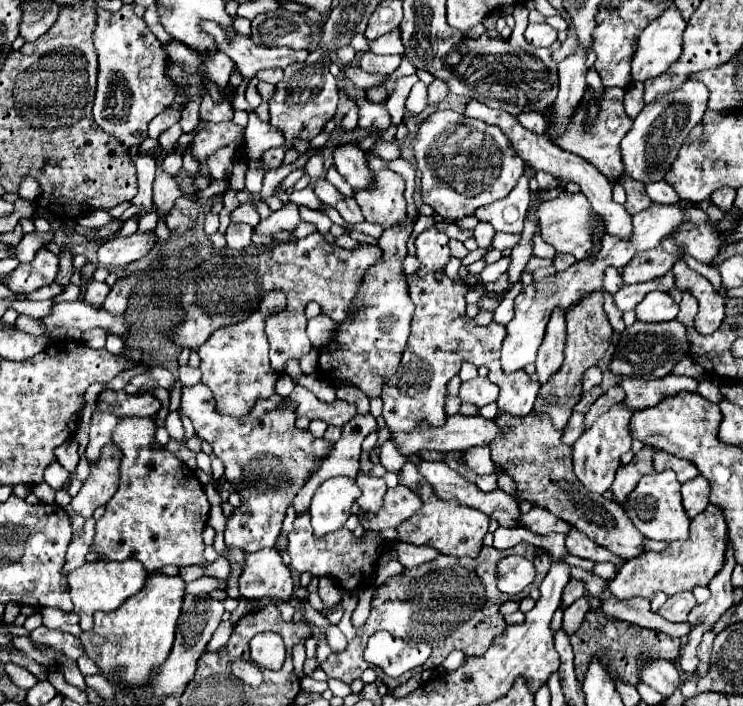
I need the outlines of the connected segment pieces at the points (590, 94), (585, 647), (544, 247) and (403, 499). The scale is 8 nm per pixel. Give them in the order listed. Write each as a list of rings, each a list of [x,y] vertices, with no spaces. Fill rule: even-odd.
[[[587,87],[585,95],[581,99],[581,105],[577,107],[573,119],[569,121],[569,127],[565,129],[565,133],[559,137],[553,137],[555,145],[559,145],[561,149],[565,149],[569,153],[583,157],[585,161],[595,165],[601,173],[605,173],[605,177],[609,177],[611,181],[615,181],[617,177],[623,175],[623,159],[621,159],[619,143],[627,135],[629,125],[633,123],[633,119],[627,117],[627,113],[623,109],[623,97],[625,97],[625,89],[621,89],[621,87],[605,87],[603,93],[595,93],[593,87]],[[589,103],[595,103],[599,107],[599,113],[591,121],[593,125],[587,123]]]
[[[593,611],[593,617],[597,617],[605,623],[591,625],[589,621],[585,621],[581,625],[581,629],[577,633],[573,633],[573,637],[571,637],[571,647],[575,653],[575,669],[577,669],[579,681],[583,681],[585,665],[589,665],[589,649],[597,649],[597,653],[601,653],[601,659],[609,667],[609,673],[613,679],[621,677],[623,681],[627,681],[631,685],[637,685],[637,681],[639,681],[639,667],[641,667],[643,659],[671,659],[671,661],[675,661],[679,657],[679,651],[681,651],[679,639],[671,639],[665,633],[641,629],[641,627],[635,627],[625,621],[607,619],[605,615],[597,613],[597,611]]]
[[[537,221],[537,228],[533,238],[533,255],[540,258],[547,258],[553,260],[556,250],[553,246],[546,243],[540,235],[539,221]]]
[[[397,485],[395,489],[389,489],[383,497],[383,507],[375,513],[373,519],[361,519],[361,525],[365,531],[375,529],[389,529],[401,525],[401,521],[409,519],[417,509],[421,507],[421,499],[407,489],[405,485]]]

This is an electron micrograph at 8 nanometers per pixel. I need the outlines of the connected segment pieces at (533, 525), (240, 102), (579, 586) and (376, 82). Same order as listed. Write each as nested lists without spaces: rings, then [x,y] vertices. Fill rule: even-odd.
[[[531,509],[529,513],[521,515],[521,527],[527,527],[529,531],[537,535],[549,535],[549,533],[563,533],[567,535],[571,531],[571,525],[561,521],[557,515],[545,511],[545,509]]]
[[[243,79],[243,81],[241,81],[241,84],[236,89],[236,94],[232,102],[232,105],[235,109],[248,113],[254,111],[254,109],[250,107],[245,98],[246,89],[251,81],[253,81],[253,79]]]
[[[569,579],[569,583],[563,589],[563,597],[561,597],[561,609],[571,607],[577,599],[581,599],[585,595],[585,583],[579,579]]]
[[[343,65],[343,73],[361,89],[369,91],[373,87],[381,87],[381,85],[387,85],[387,97],[393,93],[395,89],[395,81],[389,79],[387,75],[381,75],[381,73],[365,73],[361,67],[351,67],[351,65]]]

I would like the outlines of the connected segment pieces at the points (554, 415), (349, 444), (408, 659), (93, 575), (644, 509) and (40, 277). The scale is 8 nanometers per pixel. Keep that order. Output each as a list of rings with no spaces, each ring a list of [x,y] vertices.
[[[591,293],[585,301],[581,301],[579,305],[575,305],[569,313],[567,313],[567,343],[565,343],[565,365],[539,389],[539,397],[535,401],[535,409],[541,409],[543,413],[549,413],[553,427],[557,431],[563,431],[575,403],[581,399],[581,377],[583,373],[597,365],[597,361],[605,355],[605,351],[611,345],[611,325],[605,317],[603,311],[603,293]]]
[[[371,413],[367,415],[357,415],[353,421],[345,423],[343,427],[343,435],[341,439],[335,443],[335,447],[331,449],[329,457],[321,463],[321,469],[305,483],[305,487],[295,495],[293,505],[295,511],[301,513],[309,507],[313,493],[317,491],[317,487],[335,477],[335,475],[349,475],[349,477],[357,477],[359,471],[359,455],[361,455],[361,443],[363,439],[375,431],[375,417]]]
[[[377,631],[369,637],[363,659],[373,669],[381,669],[387,677],[401,677],[405,671],[423,665],[429,659],[429,653],[431,649],[425,643],[411,643],[397,639],[387,631]]]
[[[105,557],[97,561],[87,561],[79,569],[71,571],[67,575],[69,587],[71,587],[71,599],[75,605],[75,613],[81,617],[81,629],[89,631],[93,627],[93,613],[95,611],[113,611],[117,609],[127,597],[139,593],[139,589],[147,581],[147,571],[137,559],[125,559],[125,561],[109,561]]]
[[[653,473],[641,477],[633,493],[629,495],[629,505],[625,505],[625,513],[633,521],[633,525],[647,537],[655,541],[677,541],[689,537],[689,517],[681,503],[681,483],[675,473]]]
[[[39,249],[31,263],[21,263],[17,269],[7,273],[3,285],[13,293],[31,293],[43,285],[51,285],[59,271],[59,259],[47,249]]]

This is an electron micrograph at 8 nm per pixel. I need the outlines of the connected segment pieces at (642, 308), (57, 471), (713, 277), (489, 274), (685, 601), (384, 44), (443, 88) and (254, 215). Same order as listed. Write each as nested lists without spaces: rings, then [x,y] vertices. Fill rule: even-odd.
[[[651,291],[647,297],[637,305],[637,317],[641,321],[657,323],[657,321],[669,321],[675,319],[679,313],[677,303],[669,297],[667,291]]]
[[[53,461],[53,463],[45,469],[45,483],[47,483],[49,487],[53,487],[55,491],[63,489],[63,485],[65,485],[67,479],[69,479],[69,471],[67,471],[63,465],[59,465],[57,461]]]
[[[681,251],[682,256],[686,264],[700,275],[706,277],[714,286],[715,290],[719,293],[721,287],[721,276],[718,268],[711,267],[711,265],[705,265],[698,262],[695,258],[692,258],[685,251]]]
[[[502,257],[497,262],[487,265],[481,272],[480,277],[483,282],[492,282],[497,280],[507,271],[510,258]]]
[[[679,593],[679,595],[673,595],[667,599],[667,603],[657,611],[663,619],[667,621],[675,621],[675,623],[681,623],[681,621],[687,621],[687,615],[689,611],[695,607],[695,597],[693,593]]]
[[[395,27],[393,31],[385,33],[383,37],[375,39],[375,41],[369,41],[369,49],[371,53],[377,53],[377,55],[401,55],[403,53],[403,43],[401,43],[401,29]]]
[[[435,79],[431,85],[429,85],[429,91],[427,91],[427,103],[439,103],[439,101],[445,101],[449,95],[449,87],[441,81],[441,79]]]
[[[247,203],[247,205],[239,205],[239,207],[231,213],[231,221],[233,221],[233,223],[247,223],[247,225],[251,225],[251,227],[257,227],[259,221],[261,221],[261,217],[259,217],[255,205]]]

